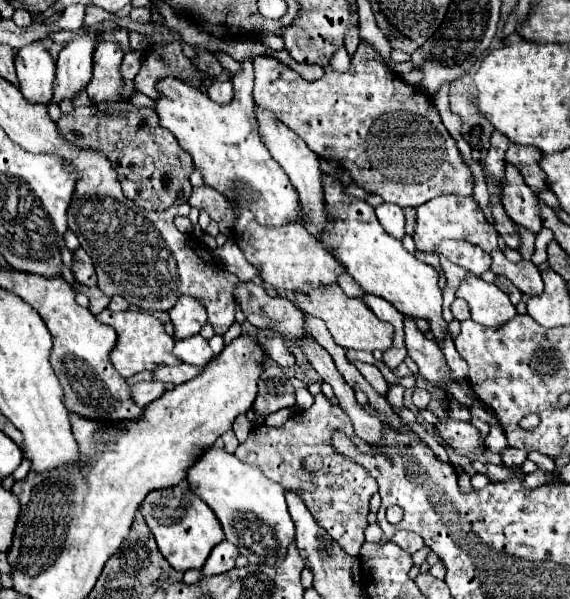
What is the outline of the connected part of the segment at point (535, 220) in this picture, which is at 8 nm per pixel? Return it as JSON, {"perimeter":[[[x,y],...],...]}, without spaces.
{"perimeter":[[[506,165],[506,187],[502,199],[506,213],[512,221],[520,221],[520,225],[532,229],[534,233],[542,229],[538,197],[512,165]]]}

